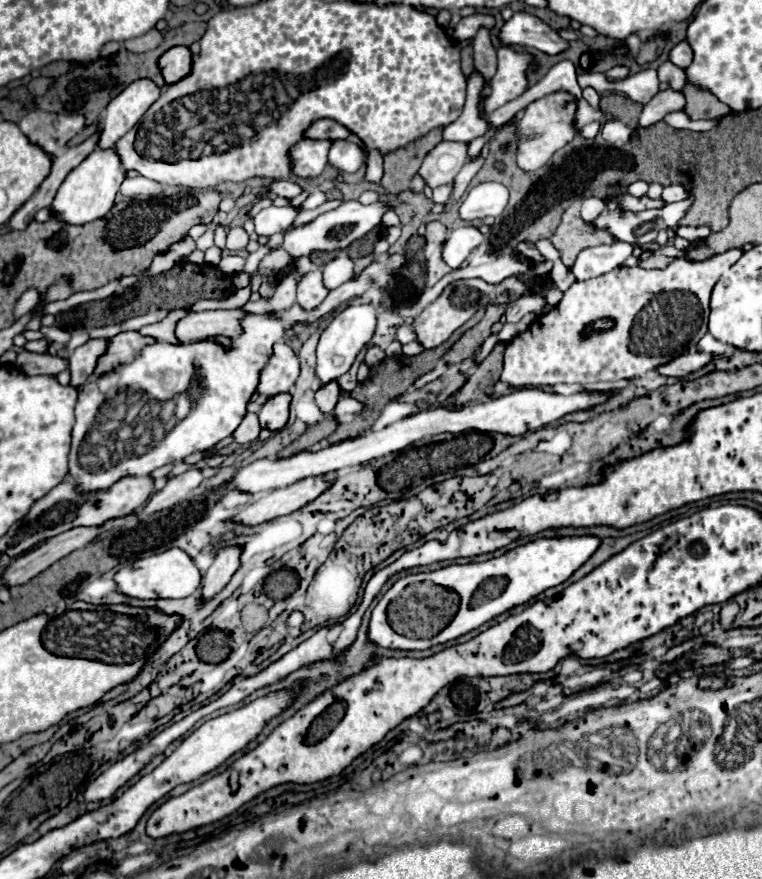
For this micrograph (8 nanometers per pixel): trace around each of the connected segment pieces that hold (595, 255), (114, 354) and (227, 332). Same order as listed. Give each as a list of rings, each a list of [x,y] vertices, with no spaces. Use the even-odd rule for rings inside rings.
[[[616,241],[614,245],[598,245],[598,247],[588,247],[584,249],[572,271],[576,281],[586,281],[592,277],[600,277],[616,267],[620,267],[634,251],[634,245],[630,243],[620,243]]]
[[[128,331],[128,333],[120,333],[112,337],[108,345],[108,355],[104,355],[104,359],[98,361],[94,375],[102,375],[104,371],[118,367],[120,363],[130,363],[140,353],[140,347],[152,341],[154,341],[152,337],[142,337],[138,331]]]
[[[240,309],[232,311],[200,311],[188,313],[176,323],[176,339],[188,343],[202,337],[232,337],[240,331],[240,319],[244,313]]]

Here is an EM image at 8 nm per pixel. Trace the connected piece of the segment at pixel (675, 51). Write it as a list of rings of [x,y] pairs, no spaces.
[[[680,41],[678,45],[674,45],[672,51],[670,51],[670,55],[668,55],[668,61],[674,63],[676,67],[686,69],[688,63],[692,61],[692,49],[688,47],[688,43],[686,41]]]

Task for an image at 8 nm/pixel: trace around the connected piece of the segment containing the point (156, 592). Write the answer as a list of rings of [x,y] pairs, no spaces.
[[[168,549],[158,555],[138,559],[114,575],[118,593],[134,599],[178,599],[192,595],[200,585],[200,571],[182,549]]]

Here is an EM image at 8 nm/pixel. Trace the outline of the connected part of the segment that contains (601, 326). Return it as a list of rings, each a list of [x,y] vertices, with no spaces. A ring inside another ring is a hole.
[[[598,319],[598,321],[594,321],[594,323],[590,323],[584,331],[582,331],[582,337],[586,337],[588,333],[592,333],[592,331],[598,331],[598,333],[602,333],[602,331],[608,331],[608,329],[612,329],[614,327],[614,321],[612,319]]]

